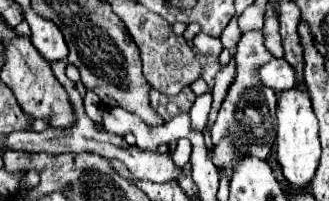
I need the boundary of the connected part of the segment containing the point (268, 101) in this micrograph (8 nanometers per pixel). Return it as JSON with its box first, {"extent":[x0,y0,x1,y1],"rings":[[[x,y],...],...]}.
{"extent":[212,31,276,175],"rings":[[[246,31],[242,33],[234,61],[236,61],[236,77],[226,93],[226,99],[222,101],[218,119],[212,127],[212,143],[214,153],[212,161],[226,169],[226,175],[232,173],[232,155],[256,155],[260,159],[266,159],[270,153],[270,147],[276,139],[276,91],[266,87],[260,77],[258,69],[272,61],[274,55],[264,45],[264,33],[262,31]]]}

